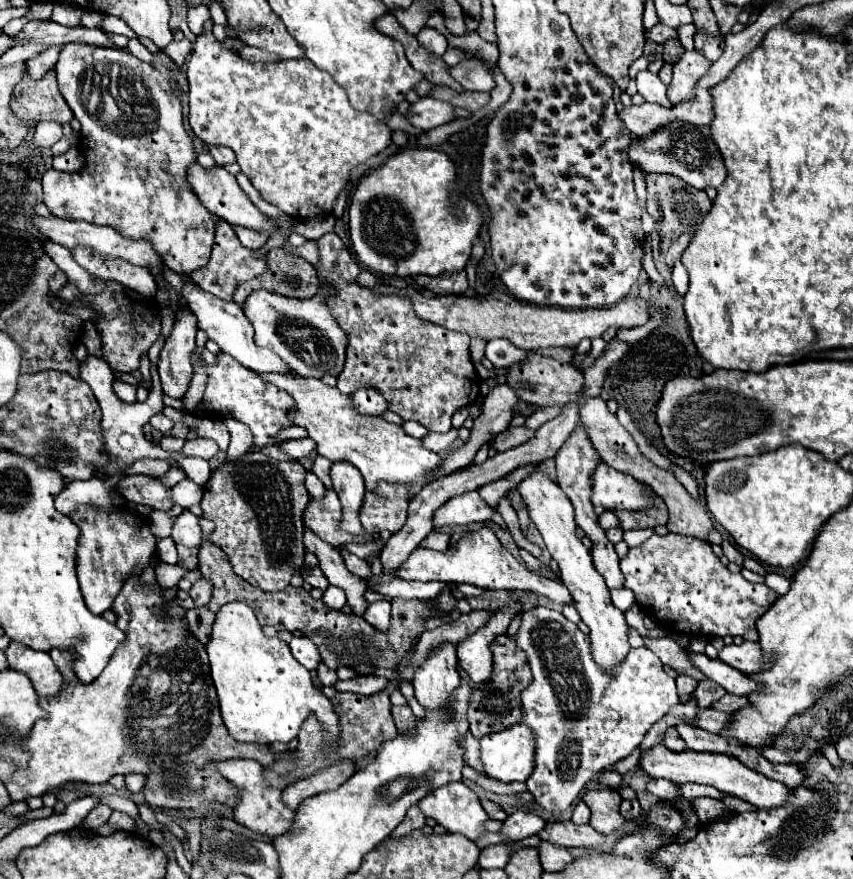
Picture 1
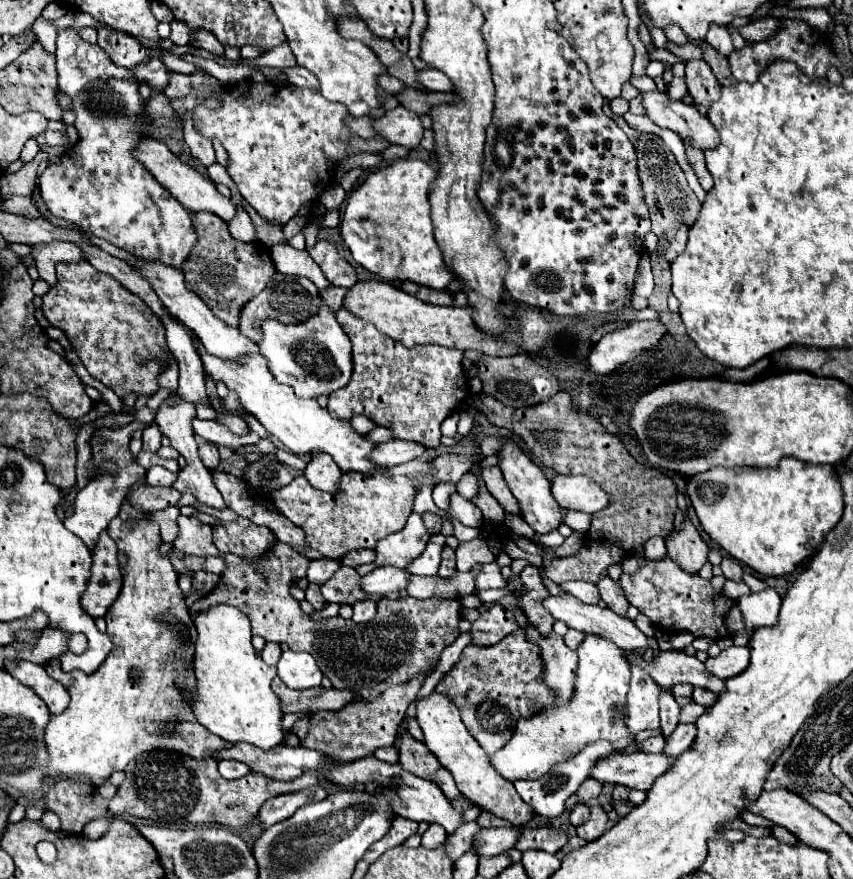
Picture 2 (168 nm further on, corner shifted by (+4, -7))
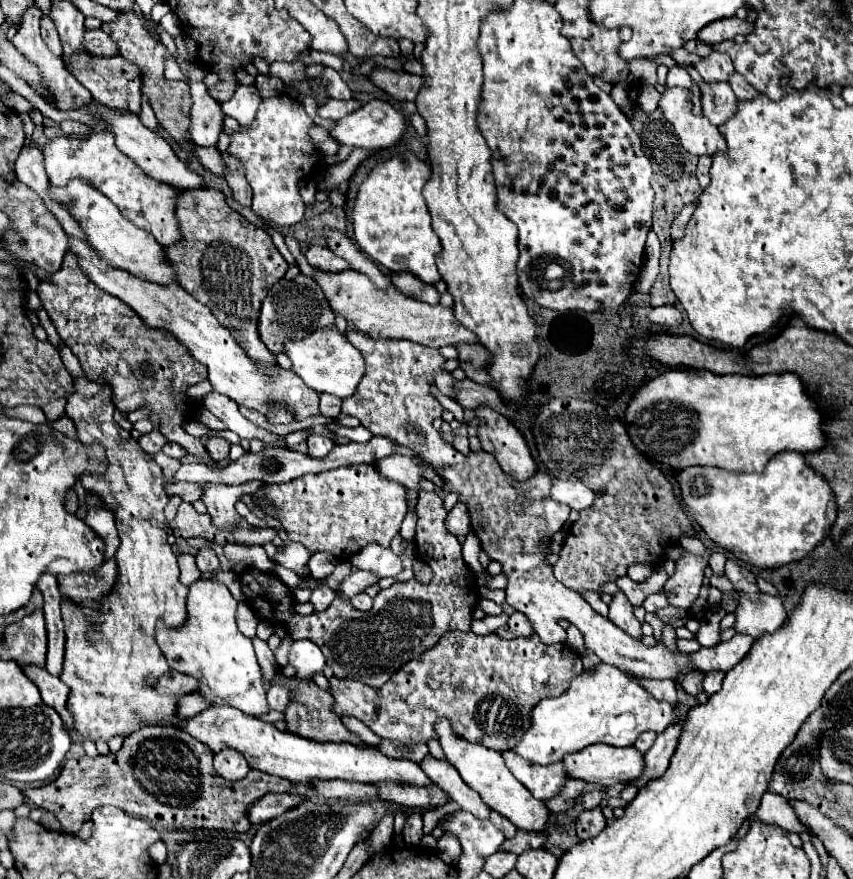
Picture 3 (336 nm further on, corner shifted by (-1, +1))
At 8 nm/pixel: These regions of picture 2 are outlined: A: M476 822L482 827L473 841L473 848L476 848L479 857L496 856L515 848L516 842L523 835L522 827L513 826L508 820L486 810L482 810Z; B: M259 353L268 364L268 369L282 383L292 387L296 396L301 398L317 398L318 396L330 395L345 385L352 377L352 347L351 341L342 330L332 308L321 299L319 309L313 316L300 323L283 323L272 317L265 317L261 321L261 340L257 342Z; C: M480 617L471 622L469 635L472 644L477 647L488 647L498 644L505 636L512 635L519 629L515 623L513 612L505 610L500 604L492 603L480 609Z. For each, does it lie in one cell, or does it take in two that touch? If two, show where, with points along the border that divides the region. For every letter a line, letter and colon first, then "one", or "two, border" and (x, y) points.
A: two, border (512, 825), (497, 826), (482, 828)
B: one
C: one

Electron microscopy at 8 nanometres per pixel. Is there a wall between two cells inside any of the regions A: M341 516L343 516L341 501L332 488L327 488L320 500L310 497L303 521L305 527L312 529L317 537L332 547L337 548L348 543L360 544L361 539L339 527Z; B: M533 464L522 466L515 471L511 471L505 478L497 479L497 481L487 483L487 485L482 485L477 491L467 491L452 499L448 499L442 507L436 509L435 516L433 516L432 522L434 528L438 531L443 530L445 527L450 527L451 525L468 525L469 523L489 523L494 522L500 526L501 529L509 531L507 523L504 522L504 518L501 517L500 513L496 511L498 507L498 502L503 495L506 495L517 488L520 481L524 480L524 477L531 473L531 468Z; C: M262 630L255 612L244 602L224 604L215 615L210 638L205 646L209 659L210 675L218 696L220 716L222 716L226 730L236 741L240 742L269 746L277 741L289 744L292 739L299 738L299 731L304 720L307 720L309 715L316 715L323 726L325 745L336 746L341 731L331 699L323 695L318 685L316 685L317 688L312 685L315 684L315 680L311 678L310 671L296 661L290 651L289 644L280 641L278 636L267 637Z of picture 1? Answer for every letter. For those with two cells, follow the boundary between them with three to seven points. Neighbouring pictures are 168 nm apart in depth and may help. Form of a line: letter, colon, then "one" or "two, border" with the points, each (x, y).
A: one
B: two, border (477, 491), (485, 501), (495, 510)
C: one

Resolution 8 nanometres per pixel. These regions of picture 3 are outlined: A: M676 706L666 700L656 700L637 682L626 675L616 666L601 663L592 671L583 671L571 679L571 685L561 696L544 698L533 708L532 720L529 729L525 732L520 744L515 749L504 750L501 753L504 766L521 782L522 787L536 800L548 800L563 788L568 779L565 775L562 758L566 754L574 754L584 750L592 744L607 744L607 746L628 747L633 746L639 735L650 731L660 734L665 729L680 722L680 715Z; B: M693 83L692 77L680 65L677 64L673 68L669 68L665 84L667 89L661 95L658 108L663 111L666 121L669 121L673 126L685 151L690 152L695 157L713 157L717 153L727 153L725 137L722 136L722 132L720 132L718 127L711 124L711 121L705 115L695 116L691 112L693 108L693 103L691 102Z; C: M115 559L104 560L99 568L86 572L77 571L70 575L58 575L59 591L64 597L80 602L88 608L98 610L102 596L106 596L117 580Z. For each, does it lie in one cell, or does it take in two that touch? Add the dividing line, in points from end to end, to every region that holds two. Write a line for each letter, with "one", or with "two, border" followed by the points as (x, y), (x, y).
A: two, border (512, 750), (529, 762), (541, 763), (543, 765), (560, 762)
B: two, border (667, 88), (669, 86), (682, 87), (687, 92), (687, 98), (690, 101)
C: one

